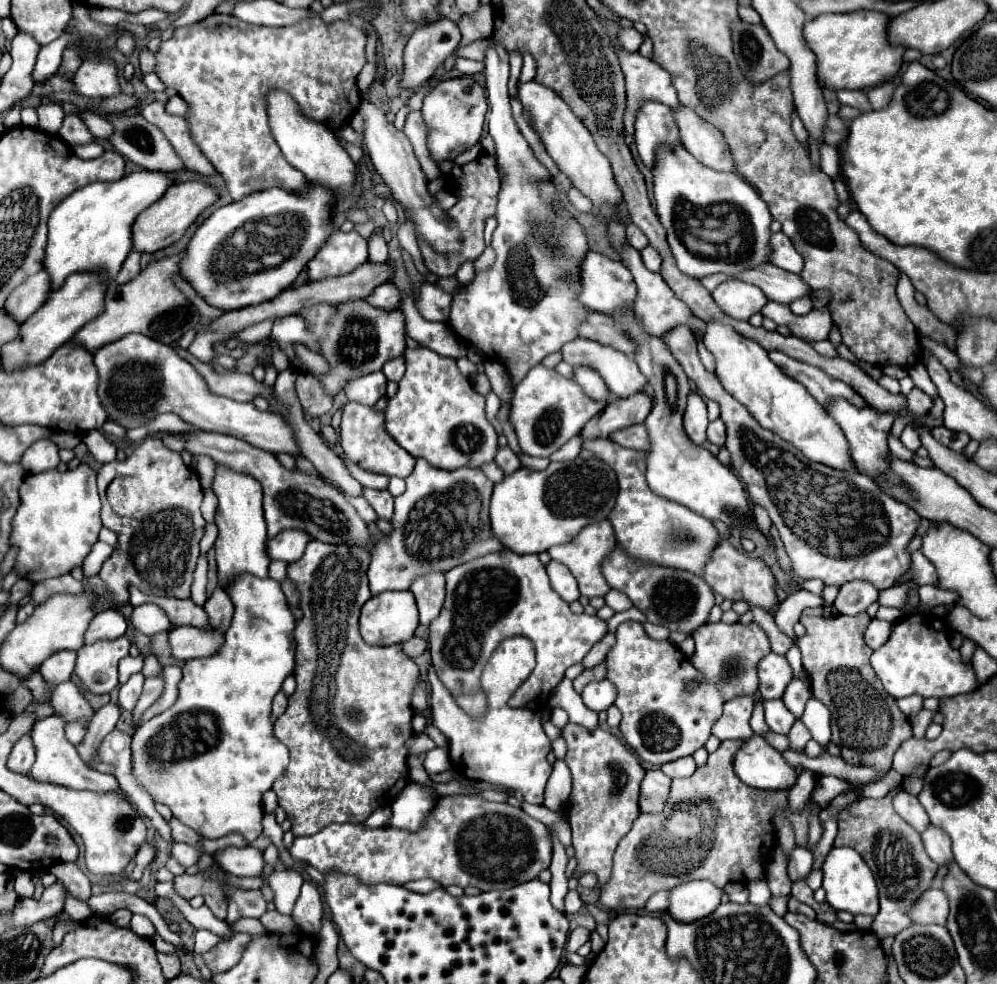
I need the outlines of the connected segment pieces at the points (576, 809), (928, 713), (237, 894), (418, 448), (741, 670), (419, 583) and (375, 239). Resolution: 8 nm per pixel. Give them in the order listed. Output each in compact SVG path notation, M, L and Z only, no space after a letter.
M566 724L562 736L568 744L566 762L572 772L572 794L568 798L566 814L570 816L572 846L578 858L578 872L594 872L598 886L606 884L612 870L612 856L634 820L640 814L638 794L640 782L646 774L640 760L610 732L596 728L588 730L578 724Z
M922 710L918 716L912 718L912 730L914 730L916 738L924 738L924 732L930 726L930 722L932 722L932 718L934 718L936 712L938 710Z
M230 888L228 892L228 916L226 922L234 924L240 918L260 918L266 912L266 900L260 890L238 890Z
M406 348L404 352L406 372L398 382L396 396L388 398L384 408L386 432L406 448L414 458L426 458L432 466L442 470L456 470L460 466L478 468L484 462L492 462L498 450L498 434L484 414L484 396L478 394L470 380L464 378L456 366L456 360L442 358L428 348Z
M714 622L700 626L692 634L696 642L694 654L688 658L692 666L704 676L704 680L710 680L714 684L724 700L738 698L738 696L754 696L758 690L758 662L770 654L770 642L766 632L756 624L750 622L750 626L736 624L724 624Z
M426 574L424 578L416 578L410 590L416 596L420 610L420 624L430 626L430 622L440 614L444 604L444 574Z
M372 234L368 240L368 250L370 250L370 262L386 262L388 258L388 246L386 240L382 238L382 234Z

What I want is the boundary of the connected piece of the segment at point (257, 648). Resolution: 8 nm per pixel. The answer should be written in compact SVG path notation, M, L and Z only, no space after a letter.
M242 574L236 580L232 580L230 586L226 586L226 592L228 592L228 596L234 602L236 612L234 612L234 618L232 618L232 626L228 628L228 632L224 636L224 644L220 646L220 650L216 654L206 656L206 658L194 658L194 660L188 660L184 664L184 668L182 668L184 678L180 682L180 696L176 700L176 704L172 708L168 708L166 712L158 714L156 718L144 722L136 730L134 740L132 740L132 758L134 758L134 774L140 780L140 784L150 792L152 800L166 804L172 810L172 814L182 824L190 826L192 830L196 830L198 834L202 834L206 838L222 838L222 836L226 836L230 832L240 832L248 842L254 842L262 834L262 816L264 816L262 794L272 788L274 780L282 776L282 772L286 770L286 764L288 764L288 750L286 750L286 746L282 742L278 742L276 736L272 734L270 710L272 710L272 698L274 698L274 694L280 692L282 682L286 680L286 676L290 676L294 672L294 666L296 666L296 660L294 660L294 650L296 650L294 626L296 626L296 620L294 620L294 614L290 612L286 596L280 590L280 584L276 580L272 580L272 578L262 580L262 578L254 578L250 574Z

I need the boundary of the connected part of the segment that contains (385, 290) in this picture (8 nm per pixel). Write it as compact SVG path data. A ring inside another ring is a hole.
M390 282L380 284L380 286L372 292L372 296L368 296L368 302L370 302L372 306L378 306L378 308L388 310L388 312L398 308L398 300L400 300L398 290L396 290L396 286L390 284Z

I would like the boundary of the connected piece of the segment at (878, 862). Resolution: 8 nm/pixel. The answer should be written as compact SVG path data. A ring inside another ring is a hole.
M900 786L892 788L880 800L860 798L852 802L852 806L846 806L840 812L838 836L834 840L834 846L852 846L876 876L880 890L880 912L874 918L874 928L870 930L880 940L886 936L896 936L898 932L914 924L908 916L908 910L918 900L918 894L930 890L932 880L938 872L938 866L930 860L924 846L920 844L920 834L894 812L892 798L898 790Z

